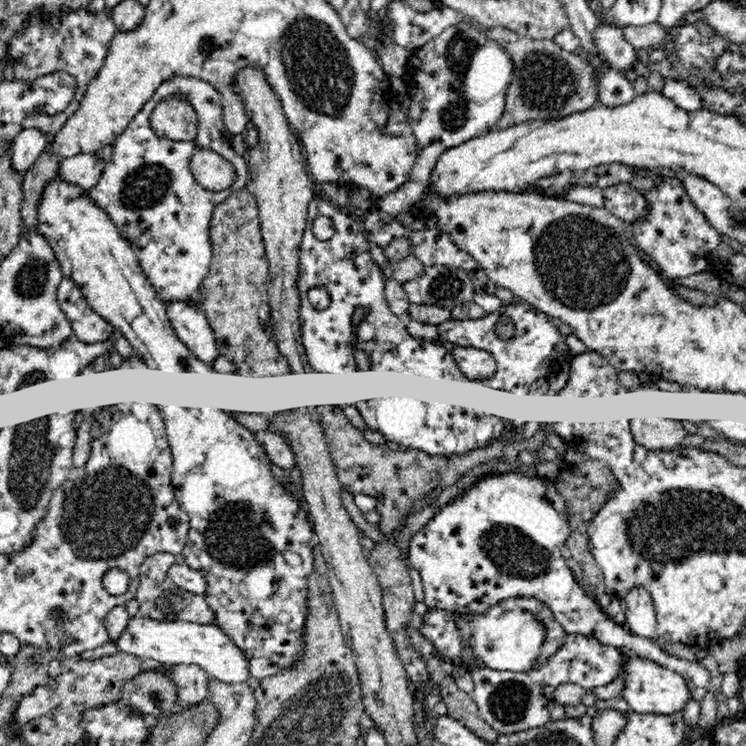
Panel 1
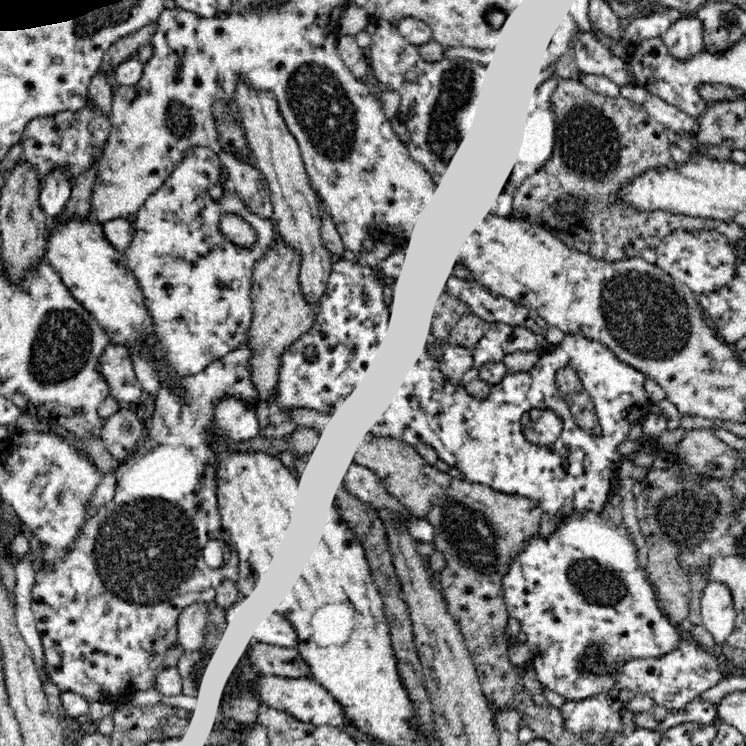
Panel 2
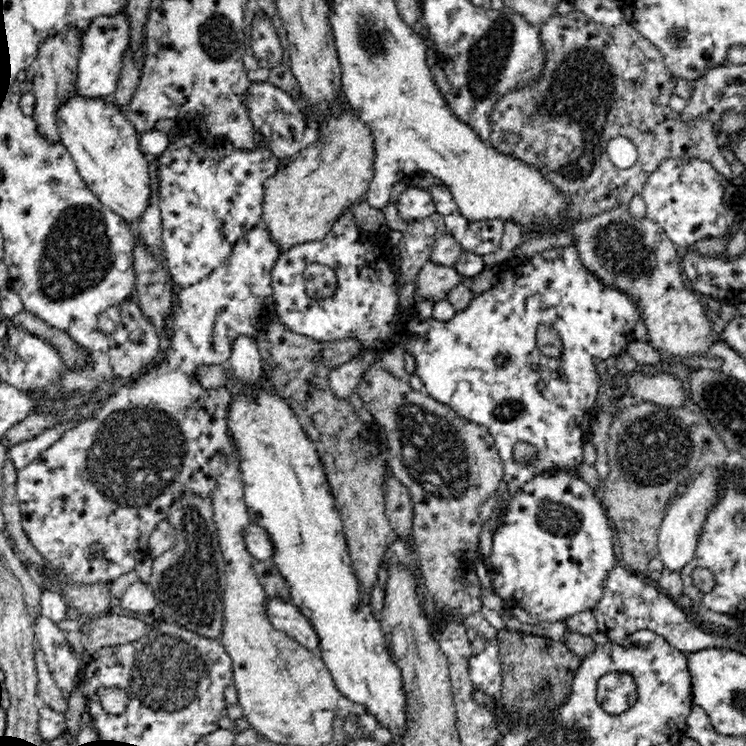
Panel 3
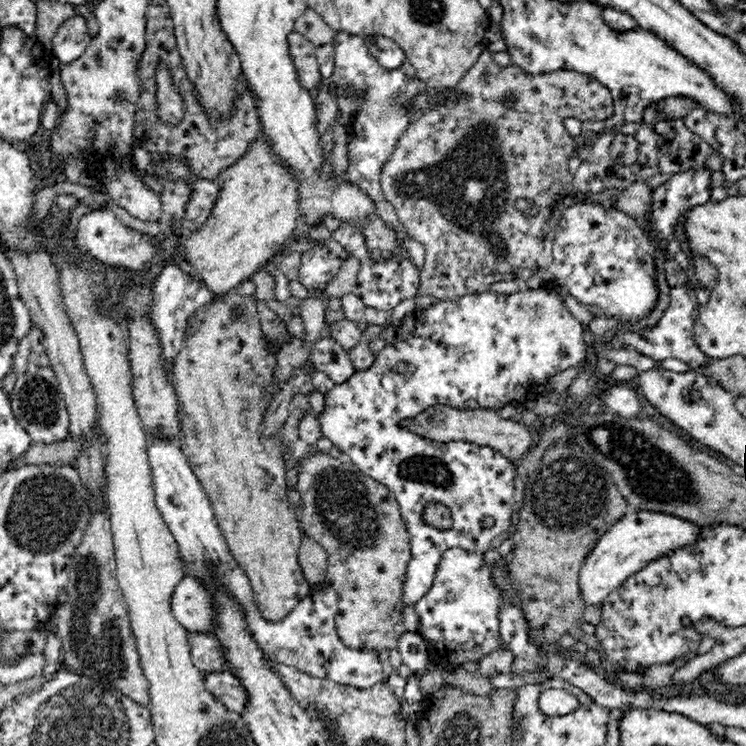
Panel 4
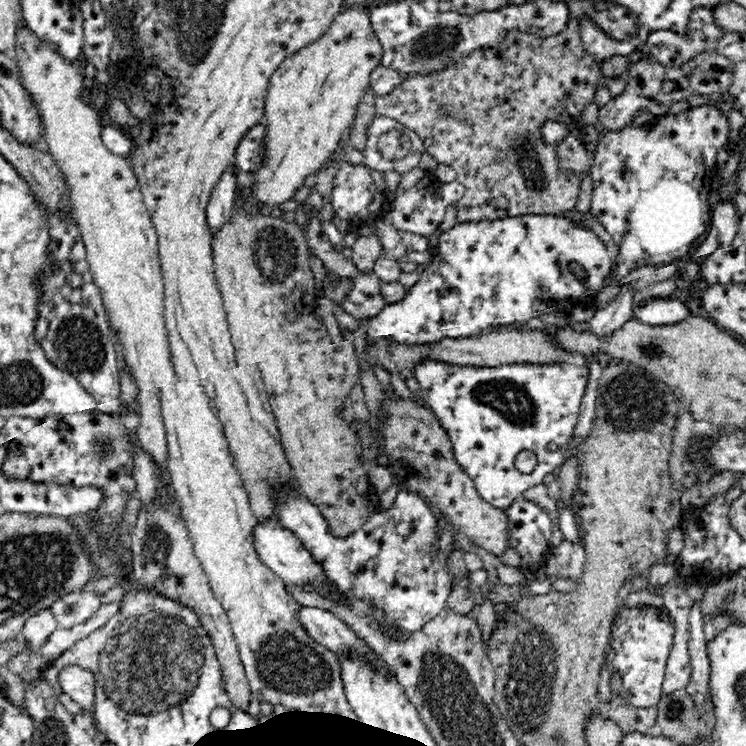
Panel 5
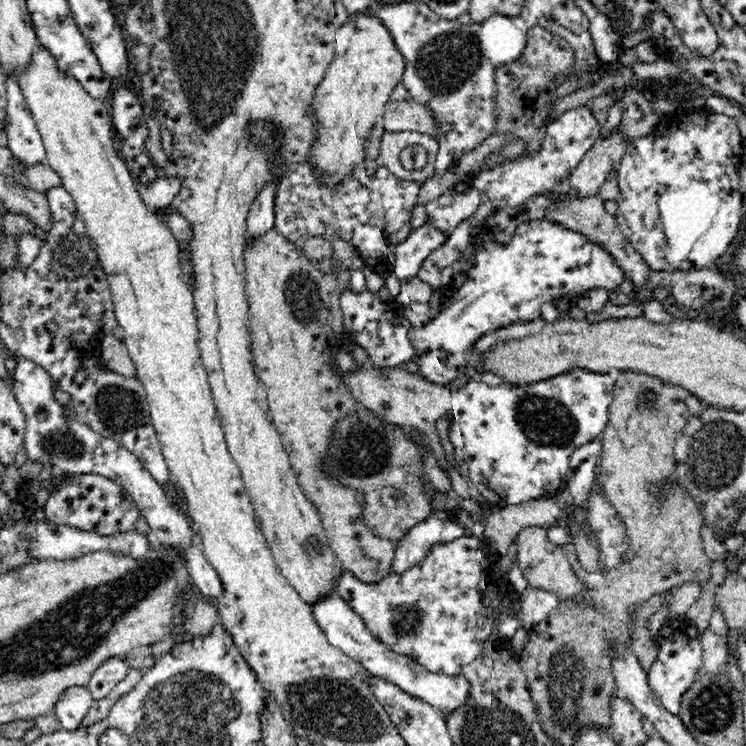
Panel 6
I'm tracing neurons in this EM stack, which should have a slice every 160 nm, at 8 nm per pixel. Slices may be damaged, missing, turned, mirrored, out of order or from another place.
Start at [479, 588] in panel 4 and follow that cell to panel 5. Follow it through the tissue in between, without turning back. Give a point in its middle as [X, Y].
[529, 524]

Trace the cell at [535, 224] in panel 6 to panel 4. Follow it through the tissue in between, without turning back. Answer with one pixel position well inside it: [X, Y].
[494, 348]

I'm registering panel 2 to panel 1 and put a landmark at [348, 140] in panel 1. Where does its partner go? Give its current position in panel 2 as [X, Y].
[364, 184]

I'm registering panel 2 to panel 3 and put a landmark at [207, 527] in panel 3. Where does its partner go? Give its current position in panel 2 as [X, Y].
[221, 613]

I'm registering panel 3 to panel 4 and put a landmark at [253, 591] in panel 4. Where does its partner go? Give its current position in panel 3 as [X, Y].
[341, 533]

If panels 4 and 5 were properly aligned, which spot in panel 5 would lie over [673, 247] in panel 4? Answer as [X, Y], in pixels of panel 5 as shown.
[710, 169]

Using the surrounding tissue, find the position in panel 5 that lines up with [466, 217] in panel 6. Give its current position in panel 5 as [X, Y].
[440, 206]

